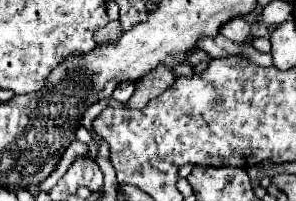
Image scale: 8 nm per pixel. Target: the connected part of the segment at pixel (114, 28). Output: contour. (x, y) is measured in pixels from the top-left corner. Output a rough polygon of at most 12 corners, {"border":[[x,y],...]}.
{"border":[[119,21],[97,29],[95,41],[105,43],[123,33]]}

